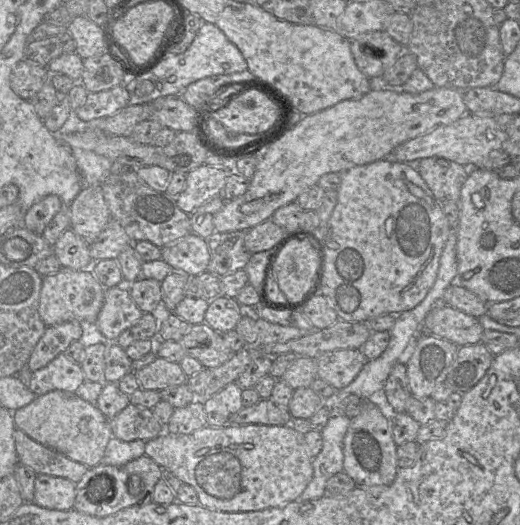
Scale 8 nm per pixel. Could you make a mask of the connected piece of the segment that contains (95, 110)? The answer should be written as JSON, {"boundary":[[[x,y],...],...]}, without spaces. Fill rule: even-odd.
{"boundary":[[[125,85],[89,93],[85,104],[75,111],[75,114],[84,122],[107,117],[129,105],[129,93]]]}

